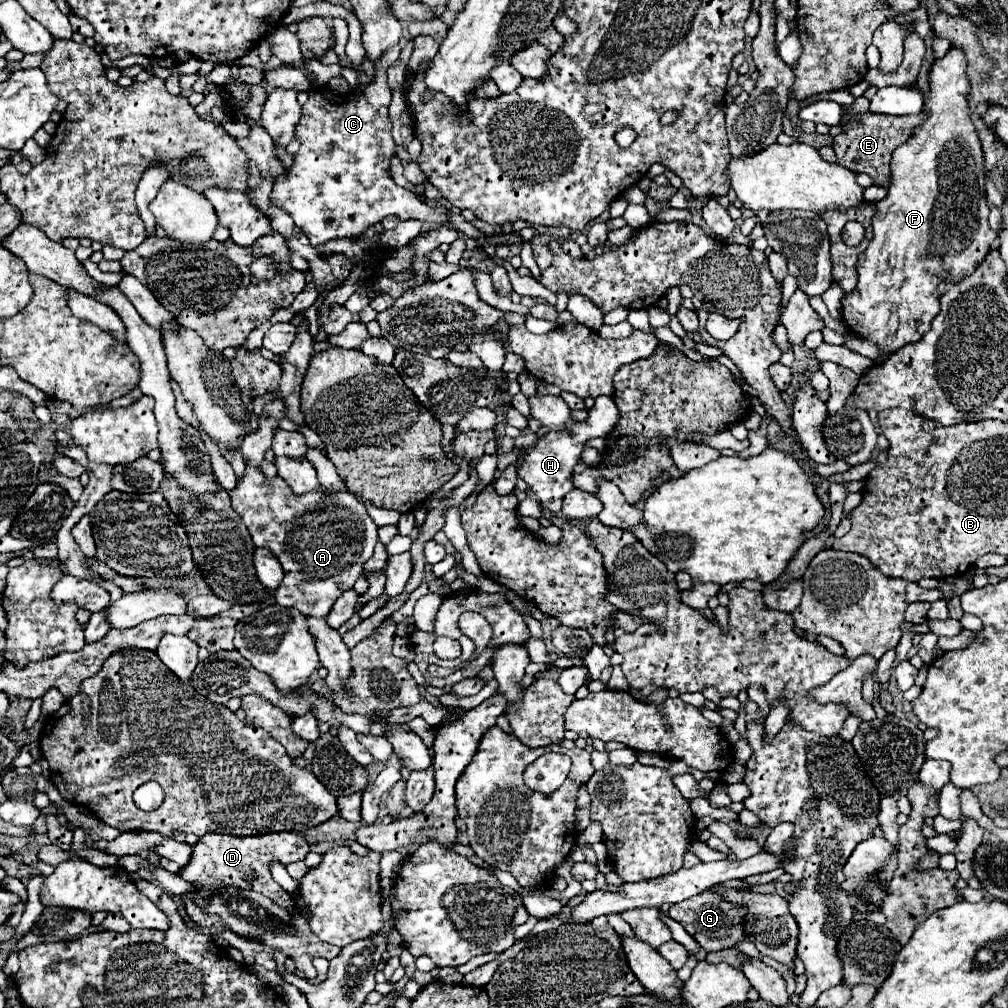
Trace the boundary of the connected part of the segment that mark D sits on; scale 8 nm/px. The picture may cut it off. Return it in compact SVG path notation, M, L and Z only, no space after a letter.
M209 832L193 846L191 864L187 864L187 868L181 870L181 876L185 880L195 880L195 884L207 888L207 892L215 892L219 884L231 884L231 886L255 890L275 900L279 906L287 908L289 912L295 912L295 908L291 908L291 900L287 900L287 892L271 878L269 862L279 860L281 864L291 864L303 860L307 852L309 850L305 838L301 838L295 832L269 832L259 836L231 836L231 834Z

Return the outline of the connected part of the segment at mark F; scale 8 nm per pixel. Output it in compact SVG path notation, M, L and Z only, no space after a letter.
M951 48L941 60L935 60L931 70L929 70L929 96L925 100L925 110L929 112L929 118L913 132L913 138L907 140L903 146L899 146L893 152L893 160L891 160L891 172L893 172L893 180L889 186L889 192L883 200L879 200L875 204L875 216L873 216L873 240L869 242L867 250L859 256L857 260L857 286L853 292L843 296L843 320L847 324L847 328L871 342L875 342L879 346L881 356L891 356L895 350L899 350L901 346L909 344L909 342L917 342L923 338L923 334L931 328L931 320L935 318L935 314L939 312L939 302L935 296L935 288L939 280L961 280L963 276L967 276L967 272L975 270L975 264L979 264L979 260L983 260L983 256L987 254L987 250L991 248L993 240L997 238L997 232L993 232L987 224L987 216L989 216L989 206L987 206L987 198L985 198L985 172L983 172L983 150L981 150L981 142L977 138L977 132L973 128L973 122L969 118L969 108L967 108L967 92L969 92L969 82L965 76L965 56L963 52L959 52L959 48Z

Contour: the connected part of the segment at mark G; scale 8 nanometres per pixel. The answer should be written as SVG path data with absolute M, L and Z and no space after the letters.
M705 890L705 892L693 896L689 900L683 900L679 904L671 904L667 916L677 920L707 952L719 952L719 950L725 950L725 948L733 948L739 942L747 940L745 928L743 928L747 908L723 900L723 896L715 894L713 890Z

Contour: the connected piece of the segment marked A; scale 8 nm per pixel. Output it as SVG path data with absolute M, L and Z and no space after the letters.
M245 472L237 486L229 492L233 510L243 518L245 526L251 532L253 544L259 548L267 548L283 566L285 578L275 592L275 602L281 606L293 606L301 614L311 618L327 618L327 612L347 588L351 588L361 574L363 562L367 562L377 544L377 526L367 514L365 506L351 494L329 494L325 488L319 492L307 492L297 496L287 488L281 476L265 478L263 472Z

